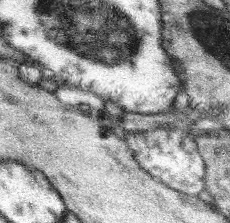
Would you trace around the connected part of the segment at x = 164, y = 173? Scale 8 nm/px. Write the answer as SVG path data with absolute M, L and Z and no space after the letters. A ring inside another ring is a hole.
M161 127L150 131L128 132L124 141L133 151L139 166L169 188L193 196L199 196L205 189L206 164L191 133L181 128Z

